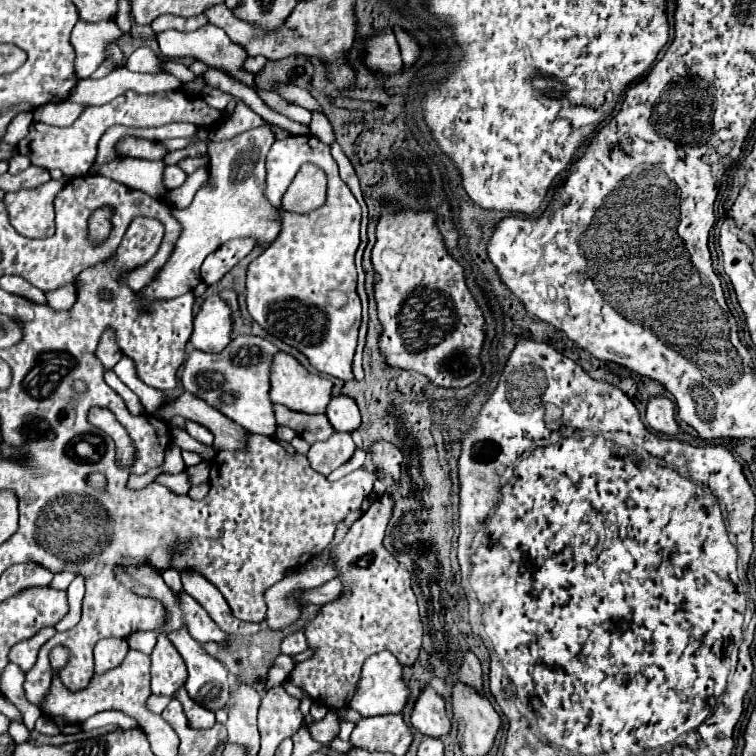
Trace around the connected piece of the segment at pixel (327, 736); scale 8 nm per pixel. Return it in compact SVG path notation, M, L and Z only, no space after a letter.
M329 711L321 721L307 725L307 729L313 733L317 741L321 741L323 745L329 745L339 735L339 717L335 711Z

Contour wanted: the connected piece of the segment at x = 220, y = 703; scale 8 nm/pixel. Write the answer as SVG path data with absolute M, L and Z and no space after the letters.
M185 627L179 629L179 631L171 631L171 633L169 633L169 639L171 639L171 643L177 647L177 651L181 653L181 657L183 657L183 661L185 661L185 665L187 665L189 677L187 677L185 689L187 689L189 697L191 697L195 703L203 705L205 709L209 709L209 711L223 709L223 707L227 705L229 693L231 693L231 691L229 691L229 679L227 679L229 673L227 673L225 665L223 665L221 661L217 661L215 657L207 655L207 651L203 649L203 645L201 645L199 641L195 641L195 639L189 635L189 631L187 631Z

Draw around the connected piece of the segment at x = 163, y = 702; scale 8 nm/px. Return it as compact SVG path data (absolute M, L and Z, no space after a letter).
M152 694L147 700L147 708L154 713L162 713L168 703L171 701L172 697L158 696Z

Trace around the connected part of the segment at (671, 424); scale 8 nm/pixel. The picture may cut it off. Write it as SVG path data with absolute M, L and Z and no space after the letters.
M651 397L647 405L645 421L651 429L665 433L665 435L677 435L679 425L675 421L675 405L667 397Z

